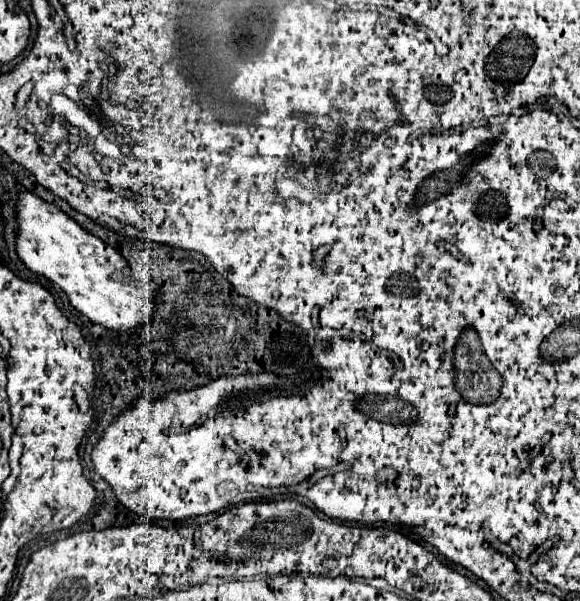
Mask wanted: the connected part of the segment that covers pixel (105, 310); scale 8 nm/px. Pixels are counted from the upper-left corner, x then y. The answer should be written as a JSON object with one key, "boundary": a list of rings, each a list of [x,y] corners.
{"boundary":[[[20,192],[16,216],[16,252],[20,260],[32,272],[56,282],[80,314],[108,330],[130,330],[152,320],[156,310],[154,284],[134,280],[128,262],[116,248],[92,236],[58,206],[48,204],[30,192]]]}

